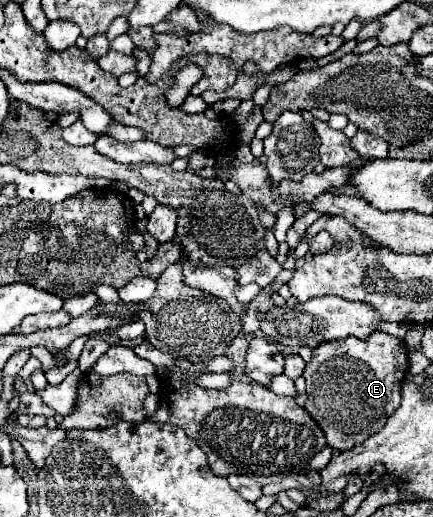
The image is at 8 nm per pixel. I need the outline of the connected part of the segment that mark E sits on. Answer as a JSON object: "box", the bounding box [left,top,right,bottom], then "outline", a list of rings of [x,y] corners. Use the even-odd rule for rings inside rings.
{"box":[304,332,408,450],"outline":[[[374,332],[368,340],[358,338],[344,338],[344,340],[332,340],[320,344],[312,352],[312,362],[306,364],[304,380],[306,380],[306,404],[304,408],[312,416],[312,420],[322,428],[326,442],[334,450],[348,450],[360,442],[364,442],[368,436],[376,434],[380,428],[384,428],[386,418],[392,416],[392,412],[400,406],[400,388],[402,380],[408,374],[408,352],[406,344],[390,334]],[[356,360],[368,364],[368,366],[356,366]]]}

